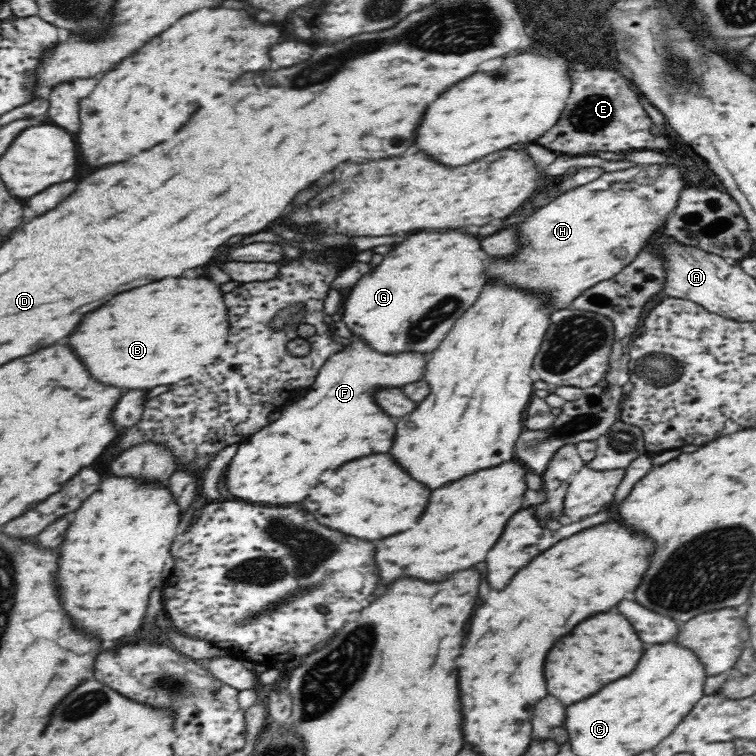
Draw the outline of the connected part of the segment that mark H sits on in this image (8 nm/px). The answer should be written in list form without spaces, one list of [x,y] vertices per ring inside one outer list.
[[[644,164],[604,171],[597,180],[544,204],[522,226],[526,252],[514,262],[490,264],[488,274],[502,274],[520,287],[548,294],[558,308],[566,308],[583,290],[628,266],[646,242],[664,228],[690,184],[684,170],[682,165]]]

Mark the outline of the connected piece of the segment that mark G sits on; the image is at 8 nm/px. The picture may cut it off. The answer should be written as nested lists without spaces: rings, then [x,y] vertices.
[[[428,228],[410,234],[396,250],[388,252],[384,262],[366,274],[344,302],[343,320],[356,336],[362,336],[380,352],[434,350],[444,340],[456,318],[464,314],[478,298],[486,282],[488,256],[482,252],[480,238],[462,228]]]

